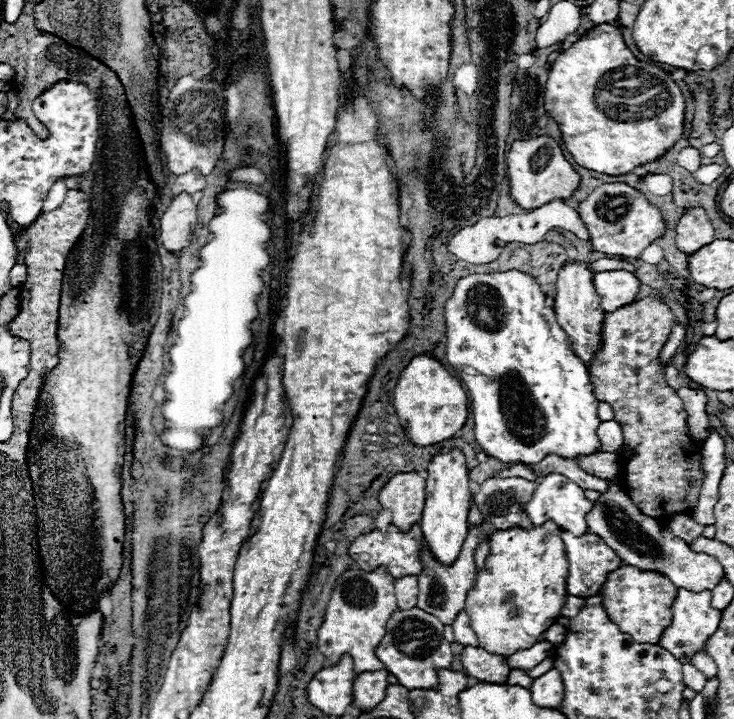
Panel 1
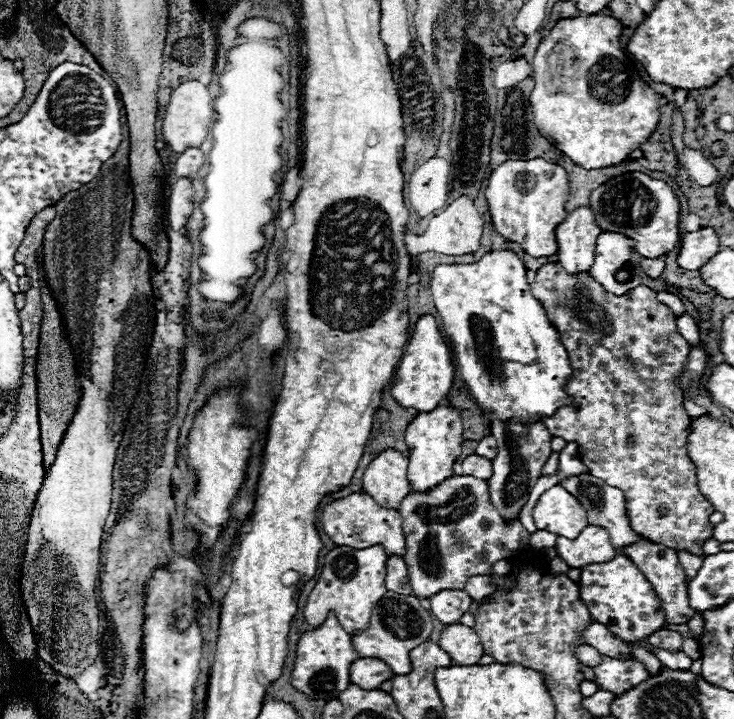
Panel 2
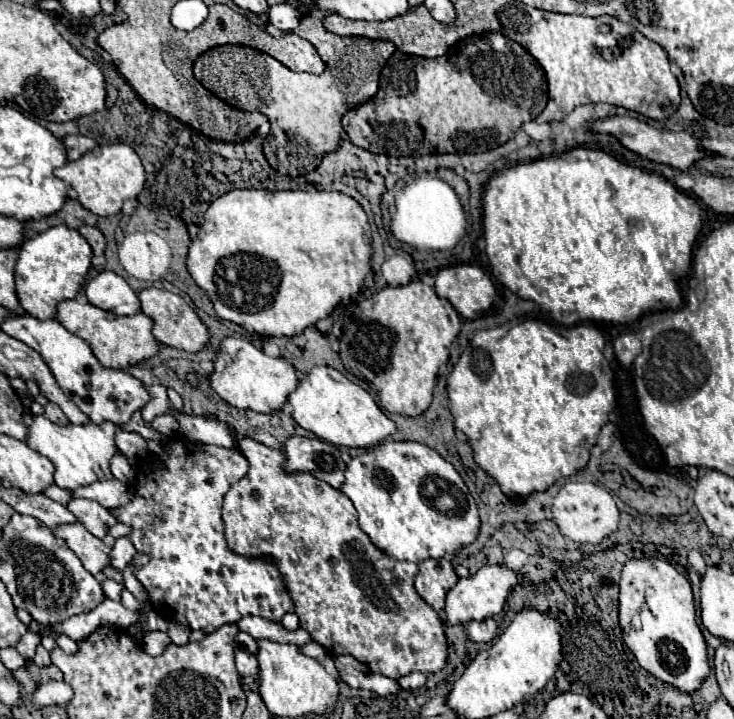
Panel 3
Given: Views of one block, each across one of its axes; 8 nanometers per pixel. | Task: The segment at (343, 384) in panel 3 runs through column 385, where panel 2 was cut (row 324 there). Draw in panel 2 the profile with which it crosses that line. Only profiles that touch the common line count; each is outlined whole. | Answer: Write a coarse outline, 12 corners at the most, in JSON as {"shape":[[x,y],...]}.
{"shape":[[436,318],[416,320],[390,382],[404,408],[430,412],[454,380]]}

